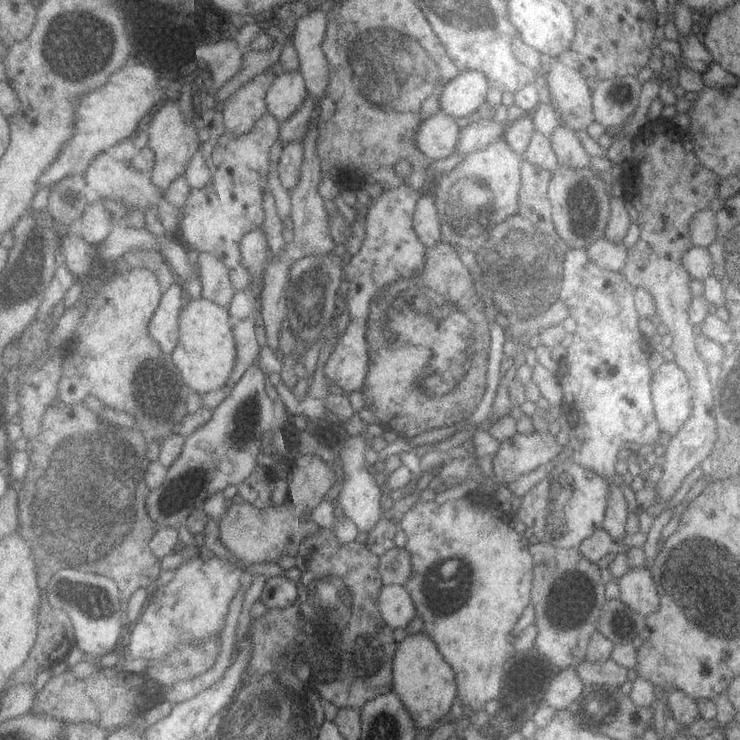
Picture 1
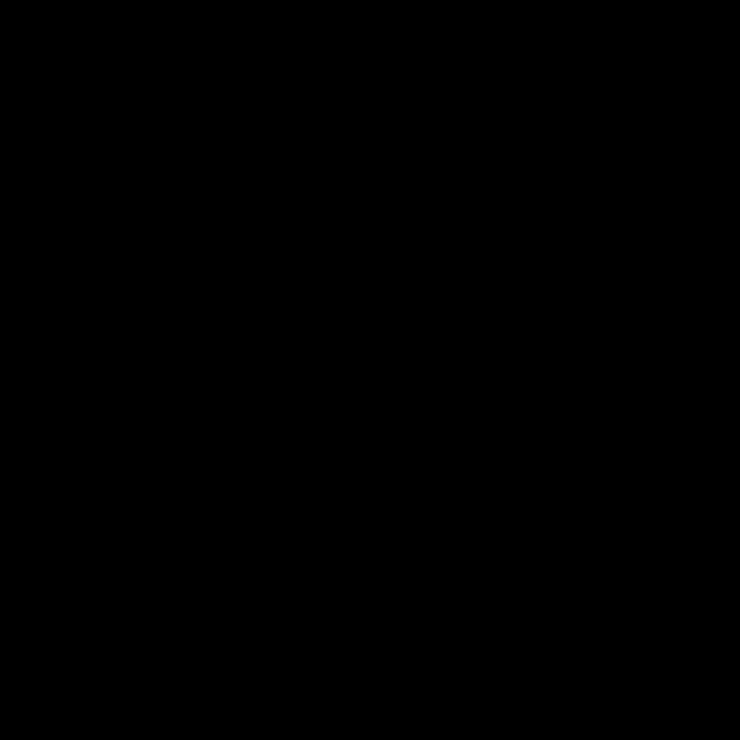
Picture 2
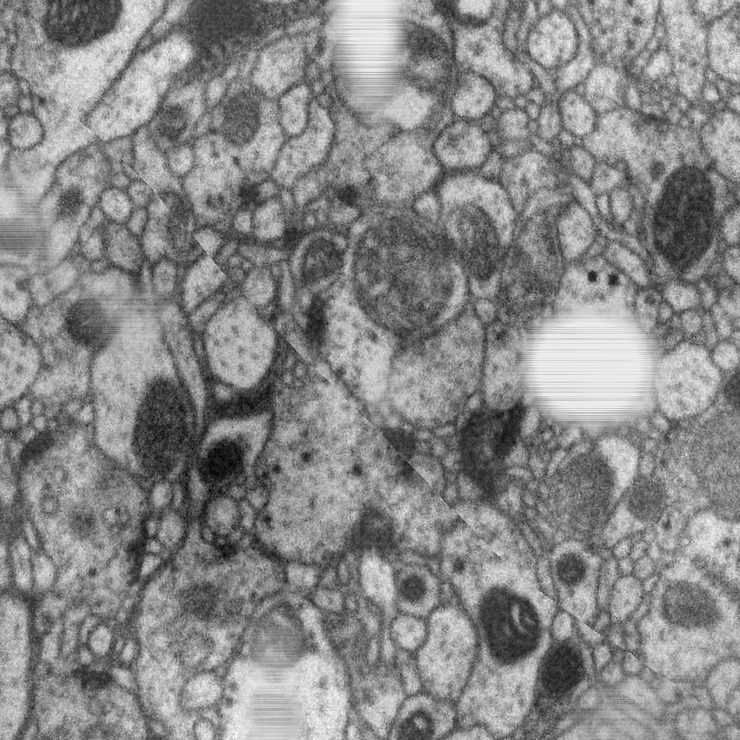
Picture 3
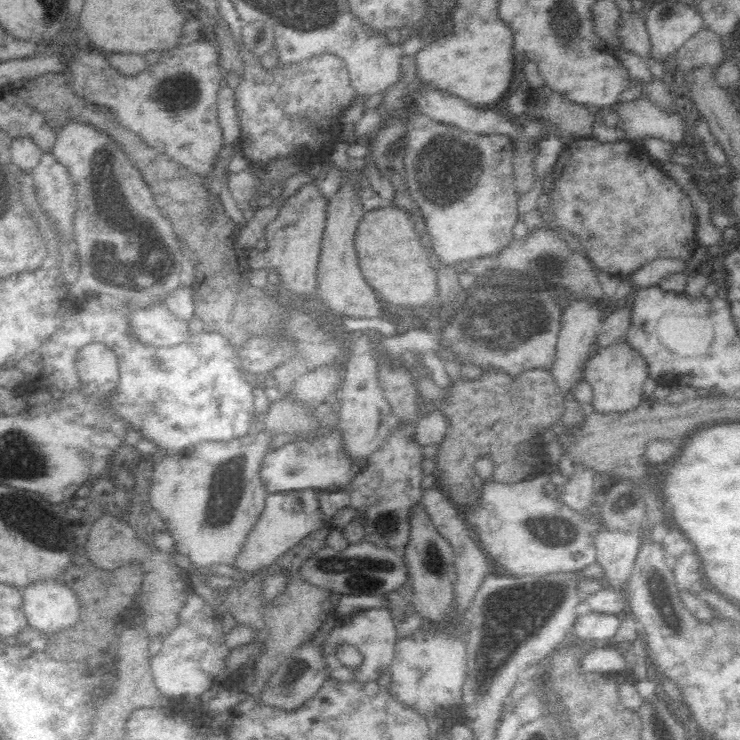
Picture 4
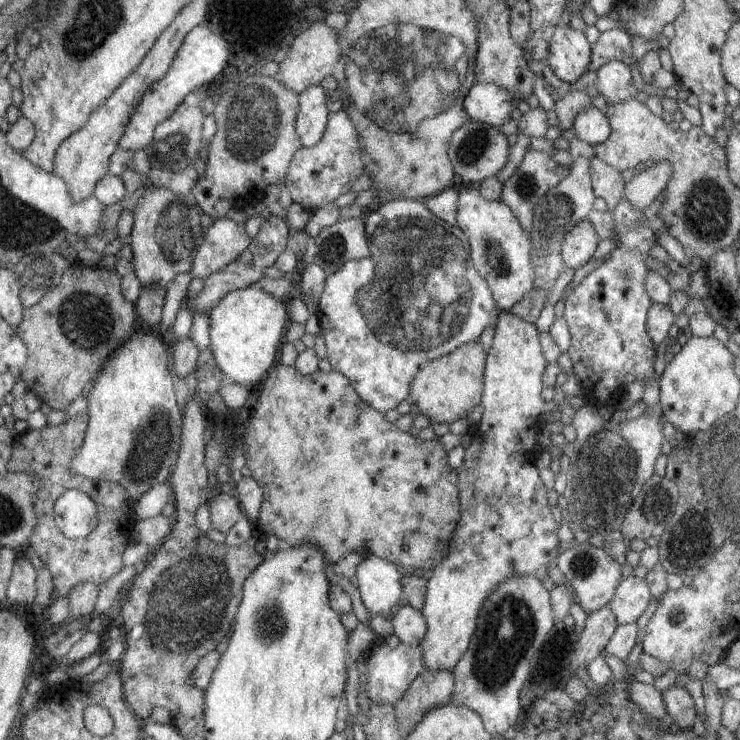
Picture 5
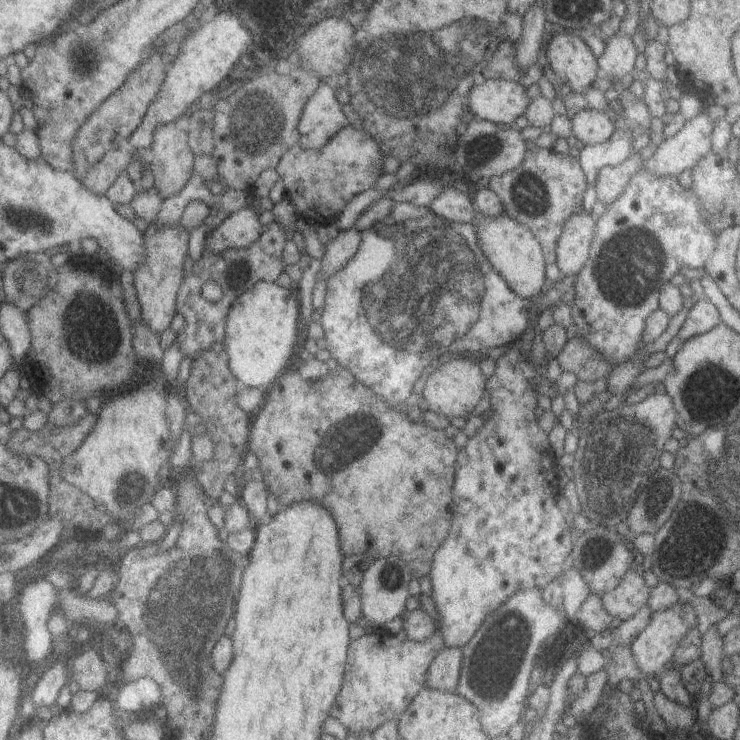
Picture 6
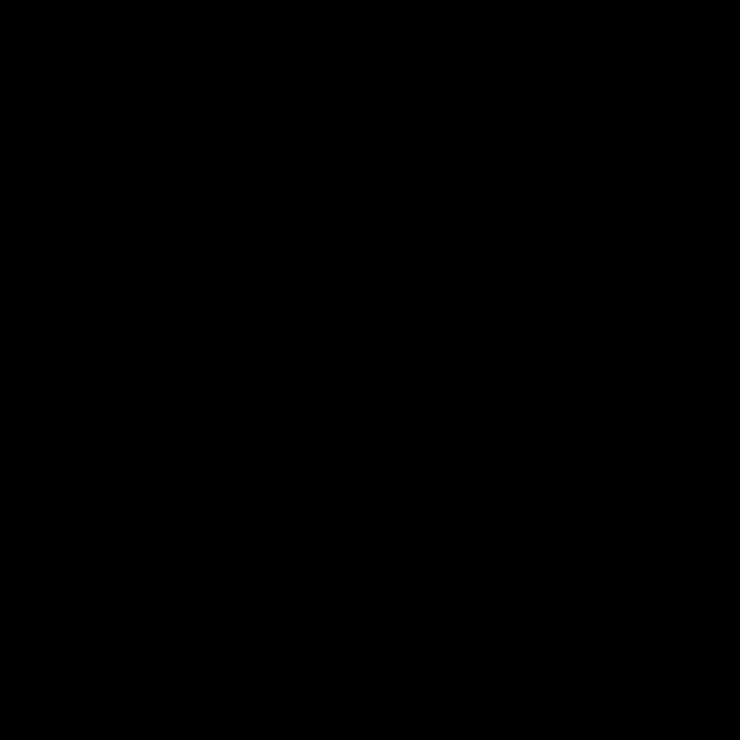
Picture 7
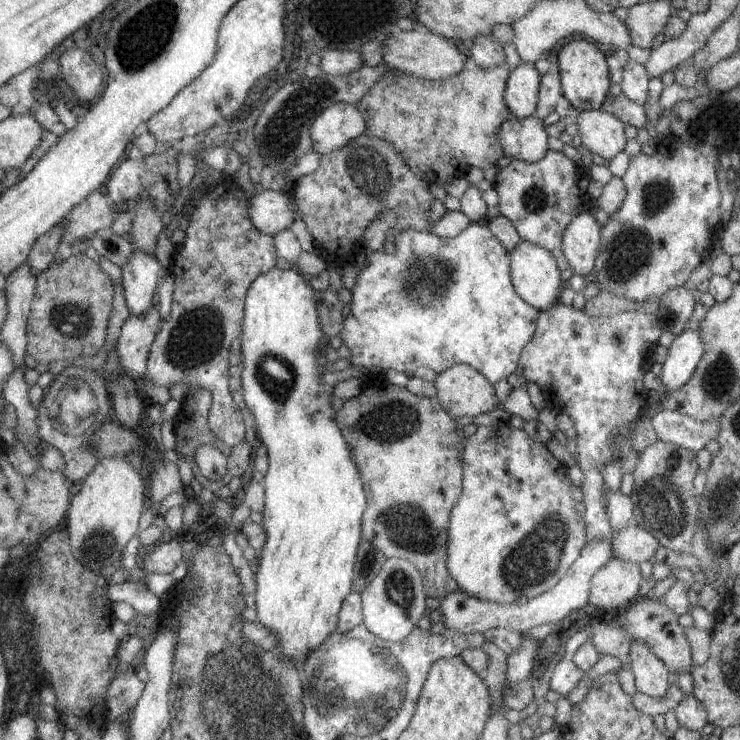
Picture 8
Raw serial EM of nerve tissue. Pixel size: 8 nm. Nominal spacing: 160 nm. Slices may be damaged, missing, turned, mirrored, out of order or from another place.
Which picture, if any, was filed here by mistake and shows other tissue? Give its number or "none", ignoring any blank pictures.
4

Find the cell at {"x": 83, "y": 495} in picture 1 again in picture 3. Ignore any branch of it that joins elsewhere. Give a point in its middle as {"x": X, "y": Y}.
{"x": 98, "y": 569}

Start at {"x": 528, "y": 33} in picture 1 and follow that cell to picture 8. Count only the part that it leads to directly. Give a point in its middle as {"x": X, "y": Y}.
{"x": 585, "y": 80}

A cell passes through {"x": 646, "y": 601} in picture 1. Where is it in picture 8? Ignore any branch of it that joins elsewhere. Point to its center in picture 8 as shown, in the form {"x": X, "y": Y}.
{"x": 618, "y": 581}

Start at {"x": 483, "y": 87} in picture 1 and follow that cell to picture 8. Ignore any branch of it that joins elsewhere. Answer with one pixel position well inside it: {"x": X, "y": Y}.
{"x": 521, "y": 94}

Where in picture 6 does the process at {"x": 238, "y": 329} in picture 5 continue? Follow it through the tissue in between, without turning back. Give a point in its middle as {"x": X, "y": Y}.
{"x": 263, "y": 326}

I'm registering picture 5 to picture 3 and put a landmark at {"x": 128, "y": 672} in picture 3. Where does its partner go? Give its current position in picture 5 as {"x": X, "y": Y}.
{"x": 119, "y": 664}

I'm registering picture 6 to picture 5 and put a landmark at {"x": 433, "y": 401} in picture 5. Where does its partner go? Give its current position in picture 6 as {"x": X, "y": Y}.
{"x": 433, "y": 401}

